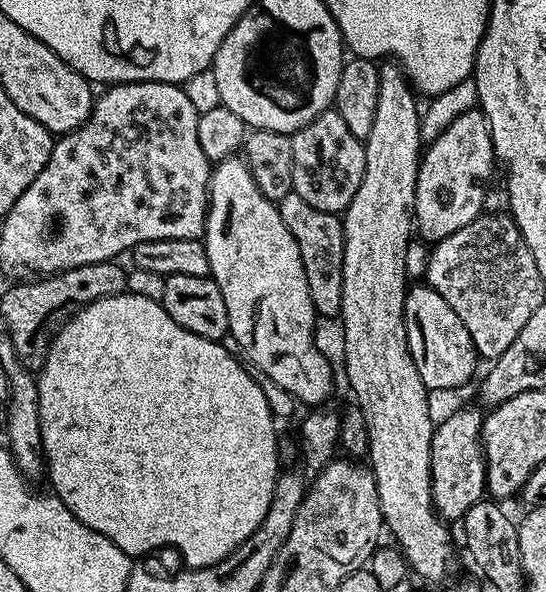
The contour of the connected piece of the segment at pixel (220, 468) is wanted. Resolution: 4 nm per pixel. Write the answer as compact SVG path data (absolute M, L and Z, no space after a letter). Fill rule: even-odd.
M123 292L83 306L73 318L62 323L58 333L52 339L45 364L36 374L38 391L40 392L40 436L42 437L42 452L46 455L45 473L48 478L50 474L49 489L61 498L62 503L72 512L72 516L76 516L76 520L88 524L88 528L100 532L100 536L108 536L108 540L112 540L116 544L116 548L120 548L128 555L146 556L151 552L158 552L161 546L175 546L182 553L183 560L186 561L183 563L192 570L199 570L224 560L237 546L244 544L244 540L248 540L248 536L252 536L252 532L256 532L256 528L260 528L262 515L268 512L268 504L272 504L272 492L276 488L280 473L280 467L278 467L278 430L274 427L276 417L266 402L263 383L249 369L246 369L247 371L238 370L237 364L239 363L232 360L229 354L223 353L221 342L204 340L204 336L196 336L196 332L188 332L184 328L180 328L180 324L176 324L176 320L172 320L172 316L168 316L168 312L161 304L151 304L148 296L136 296L129 292Z

